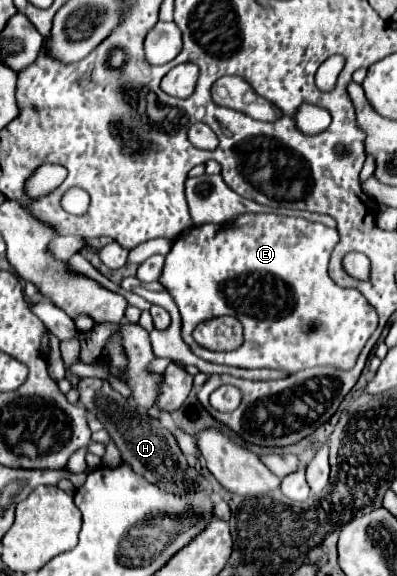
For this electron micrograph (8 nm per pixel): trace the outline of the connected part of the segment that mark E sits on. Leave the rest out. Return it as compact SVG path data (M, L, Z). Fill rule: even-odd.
M245 214L223 226L205 224L181 234L165 258L159 284L169 292L181 312L181 336L185 344L199 358L238 368L273 368L287 374L315 366L351 370L365 342L375 332L379 318L375 308L363 298L359 290L341 288L329 278L327 264L337 242L339 234L335 228L277 214ZM219 314L237 316L245 328L245 342L235 352L207 350L199 346L191 336L193 328L199 322Z

